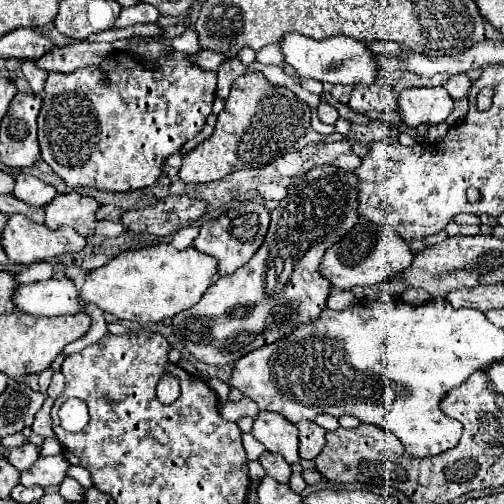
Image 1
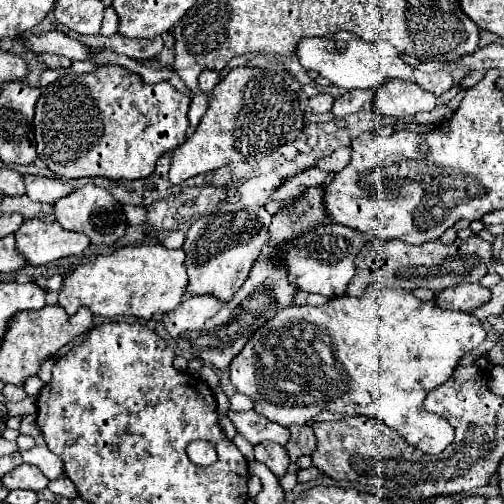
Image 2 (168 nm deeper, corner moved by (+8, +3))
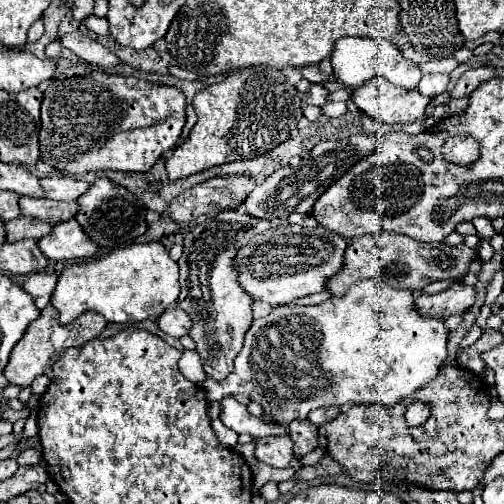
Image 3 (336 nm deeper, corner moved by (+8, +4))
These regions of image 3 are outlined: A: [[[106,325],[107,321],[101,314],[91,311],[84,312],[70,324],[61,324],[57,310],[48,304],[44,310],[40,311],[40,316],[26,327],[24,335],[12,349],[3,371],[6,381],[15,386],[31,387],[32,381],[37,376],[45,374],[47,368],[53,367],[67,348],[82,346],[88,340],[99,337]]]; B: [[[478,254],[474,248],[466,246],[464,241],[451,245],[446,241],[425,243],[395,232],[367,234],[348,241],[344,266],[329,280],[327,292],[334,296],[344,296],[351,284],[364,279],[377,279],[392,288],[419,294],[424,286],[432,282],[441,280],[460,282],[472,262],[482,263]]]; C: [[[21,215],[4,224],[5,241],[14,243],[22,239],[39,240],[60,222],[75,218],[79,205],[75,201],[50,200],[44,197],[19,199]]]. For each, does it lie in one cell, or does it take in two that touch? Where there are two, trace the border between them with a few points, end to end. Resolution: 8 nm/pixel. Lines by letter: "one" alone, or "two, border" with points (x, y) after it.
A: one
B: one
C: two, border (21, 215), (31, 215), (52, 226)

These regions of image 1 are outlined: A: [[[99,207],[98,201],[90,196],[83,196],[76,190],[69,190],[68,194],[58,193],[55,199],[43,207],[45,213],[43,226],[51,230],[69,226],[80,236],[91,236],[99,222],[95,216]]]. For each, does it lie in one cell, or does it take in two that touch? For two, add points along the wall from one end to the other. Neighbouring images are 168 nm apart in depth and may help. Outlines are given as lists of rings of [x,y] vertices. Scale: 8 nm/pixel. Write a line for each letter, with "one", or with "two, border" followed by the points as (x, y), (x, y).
A: one

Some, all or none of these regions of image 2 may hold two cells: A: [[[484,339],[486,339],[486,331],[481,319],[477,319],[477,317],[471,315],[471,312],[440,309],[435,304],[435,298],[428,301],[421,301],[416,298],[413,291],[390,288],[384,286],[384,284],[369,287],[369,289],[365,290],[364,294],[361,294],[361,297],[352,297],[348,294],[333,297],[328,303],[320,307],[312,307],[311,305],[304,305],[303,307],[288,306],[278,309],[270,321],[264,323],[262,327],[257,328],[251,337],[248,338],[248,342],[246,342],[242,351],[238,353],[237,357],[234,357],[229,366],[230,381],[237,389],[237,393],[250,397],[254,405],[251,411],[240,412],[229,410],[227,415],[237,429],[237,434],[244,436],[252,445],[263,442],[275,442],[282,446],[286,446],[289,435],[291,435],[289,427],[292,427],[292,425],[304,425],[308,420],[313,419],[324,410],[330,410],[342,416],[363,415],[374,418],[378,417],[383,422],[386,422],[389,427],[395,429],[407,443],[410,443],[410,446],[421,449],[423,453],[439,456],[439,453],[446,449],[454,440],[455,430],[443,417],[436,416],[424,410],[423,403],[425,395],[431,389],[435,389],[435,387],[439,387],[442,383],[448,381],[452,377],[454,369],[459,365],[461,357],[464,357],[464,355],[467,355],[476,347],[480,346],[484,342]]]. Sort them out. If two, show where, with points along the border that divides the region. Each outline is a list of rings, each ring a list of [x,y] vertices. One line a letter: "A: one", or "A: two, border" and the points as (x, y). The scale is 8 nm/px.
A: two, border (253, 407), (269, 420), (288, 428)

